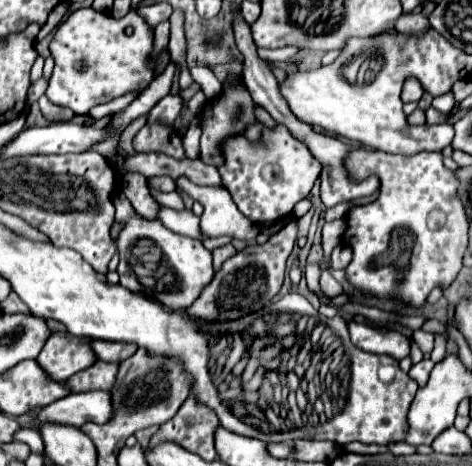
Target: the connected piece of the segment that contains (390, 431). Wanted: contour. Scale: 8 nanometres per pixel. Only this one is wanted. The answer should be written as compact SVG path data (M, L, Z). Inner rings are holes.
M336 316L332 320L324 318L324 324L334 330L334 334L342 340L344 354L350 366L348 374L348 386L346 386L346 406L334 414L328 422L318 426L318 434L308 434L306 438L320 438L320 440L332 440L340 446L348 442L362 442L362 444L390 444L400 442L406 436L406 414L412 404L412 398L418 390L416 382L408 378L406 372L398 368L398 362L388 356L378 356L372 352L364 352L352 346L348 338L346 320L342 316Z

